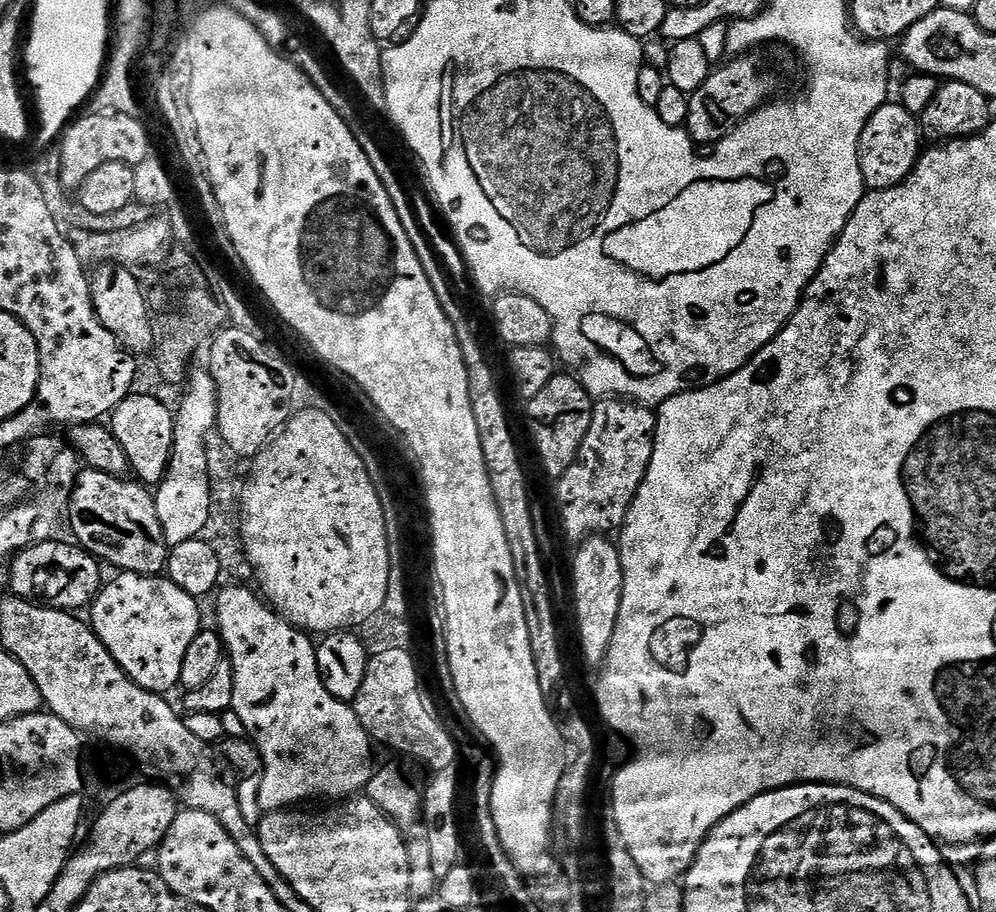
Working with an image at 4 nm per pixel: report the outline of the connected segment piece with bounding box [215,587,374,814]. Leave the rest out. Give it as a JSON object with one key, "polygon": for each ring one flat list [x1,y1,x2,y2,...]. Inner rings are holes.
{"polygon":[[226,588,215,597,215,627,224,641,227,659,232,662,234,702,231,708,238,714,238,718,242,718,248,731,247,739,260,751,264,763,264,771,258,780,259,811,267,814,288,810,303,805,300,804,303,800,343,802,363,793,374,771,374,741,356,716,355,707,334,698,334,694,326,690,318,670,313,637,288,623,255,591,252,593,248,588]]}

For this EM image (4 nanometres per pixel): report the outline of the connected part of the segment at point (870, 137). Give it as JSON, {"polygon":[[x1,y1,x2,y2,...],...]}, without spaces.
{"polygon":[[898,102,884,103,878,110,874,110,860,135,858,158,862,166,865,189,885,192,903,184,904,179,911,176,914,166,920,160,921,151,919,119,911,116]]}

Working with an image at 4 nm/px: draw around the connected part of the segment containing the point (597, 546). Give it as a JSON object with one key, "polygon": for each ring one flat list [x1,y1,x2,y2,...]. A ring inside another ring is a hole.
{"polygon":[[597,534,589,536,584,543,584,552,571,562,572,600,576,603,574,625,584,632,584,652,588,652,588,660,597,666,603,665,608,657,610,642,614,638,614,626,618,626,618,610,622,606,622,562,620,549,611,539]]}

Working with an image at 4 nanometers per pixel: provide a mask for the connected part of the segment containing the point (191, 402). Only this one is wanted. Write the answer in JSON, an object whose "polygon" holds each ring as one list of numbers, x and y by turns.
{"polygon":[[207,370,193,371,186,381,188,393,175,413,176,429,172,443,172,456,164,481,155,489,158,522,162,522,162,534,166,534,169,546,190,542,203,533,212,517,212,491,208,473,208,436,216,427,216,383]]}

